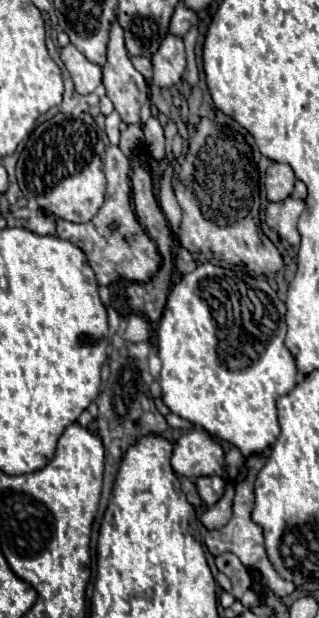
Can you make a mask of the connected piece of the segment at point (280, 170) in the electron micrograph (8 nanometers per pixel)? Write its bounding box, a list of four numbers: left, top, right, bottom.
[265,164,295,202]

